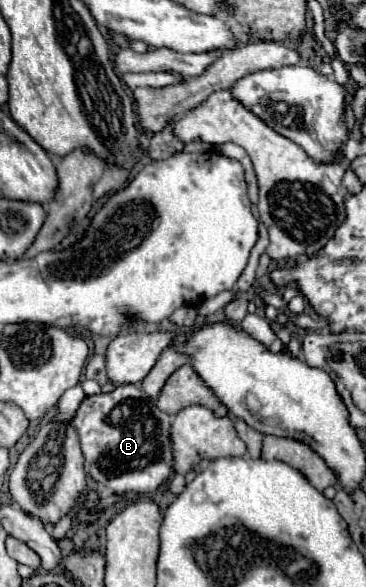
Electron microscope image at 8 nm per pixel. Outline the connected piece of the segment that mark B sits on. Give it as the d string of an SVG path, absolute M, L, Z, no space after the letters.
M119 385L111 393L85 397L71 425L79 435L85 473L113 493L149 495L171 475L171 415L153 405L137 385Z

